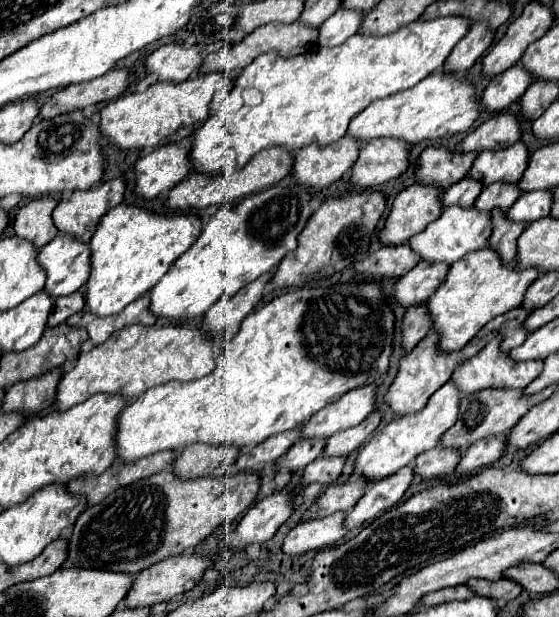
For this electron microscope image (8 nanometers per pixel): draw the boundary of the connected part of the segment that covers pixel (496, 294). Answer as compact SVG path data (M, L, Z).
M484 247L480 251L472 251L464 259L456 261L446 277L446 281L438 287L438 291L428 299L428 309L432 315L432 329L442 333L440 349L458 351L464 347L488 321L494 317L516 309L522 305L528 287L540 277L540 271L534 267L516 269L516 265L506 265L496 251Z

